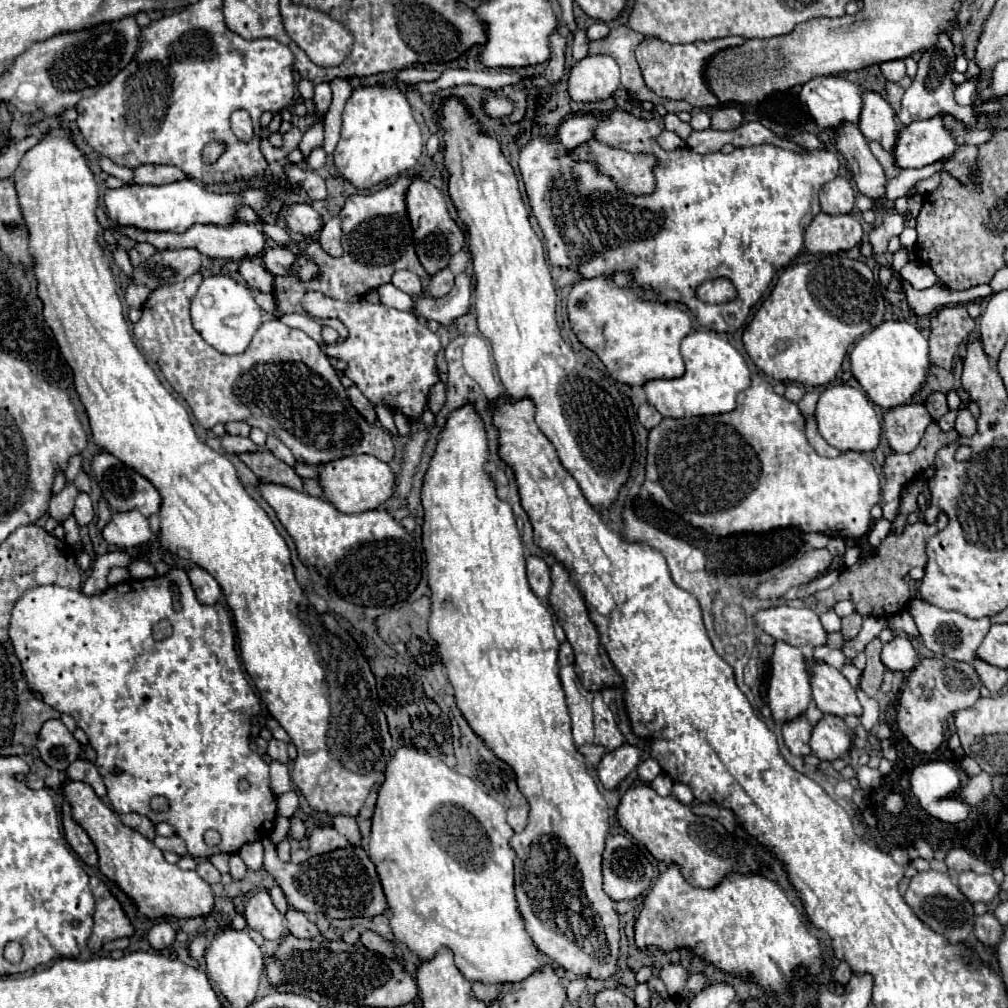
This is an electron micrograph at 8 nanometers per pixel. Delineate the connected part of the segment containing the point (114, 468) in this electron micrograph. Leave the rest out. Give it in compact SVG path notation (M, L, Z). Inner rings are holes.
M109 453L93 457L93 471L97 475L103 497L113 511L137 509L145 517L159 513L161 495L149 479L121 463Z

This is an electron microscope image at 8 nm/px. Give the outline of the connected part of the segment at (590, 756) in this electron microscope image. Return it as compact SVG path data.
M583 745L583 747L579 747L579 753L585 757L585 765L589 767L589 769L595 769L597 765L599 765L599 761L601 761L601 757L605 755L605 749L601 747L601 745Z

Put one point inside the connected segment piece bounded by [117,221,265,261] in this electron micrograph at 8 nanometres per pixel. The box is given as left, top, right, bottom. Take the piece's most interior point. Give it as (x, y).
(241, 240)

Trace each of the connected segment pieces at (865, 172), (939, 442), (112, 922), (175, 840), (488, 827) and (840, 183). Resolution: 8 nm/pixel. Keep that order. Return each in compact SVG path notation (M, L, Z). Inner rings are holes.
M845 123L837 129L837 141L835 141L839 153L847 159L853 181L857 183L857 189L861 195L867 195L879 209L883 209L885 201L885 187L887 177L879 165L879 161L873 157L867 139L861 135L857 125Z
M931 421L931 425L927 427L921 443L917 445L915 451L911 453L891 453L885 457L885 465L883 465L883 475L885 475L885 485L883 485L883 495L881 495L881 507L883 507L883 517L893 521L897 517L897 511L899 511L899 501L901 501L901 491L903 487L913 481L917 475L921 475L929 465L933 465L933 459L935 459L935 453L937 449L945 447L947 443L953 443L959 439L959 433L955 429L951 431L943 431L935 421Z
M91 877L91 893L95 899L93 911L93 931L87 941L91 951L101 949L105 941L113 941L119 937L133 935L133 927L125 913L121 911L119 901L109 893L105 883L99 877Z
M157 835L153 843L155 843L161 851L173 851L173 853L177 853L179 857L187 853L185 841L183 841L179 835L171 835L171 837L161 837L161 835Z
M399 747L395 751L393 759L387 763L385 781L379 787L379 797L377 797L377 805L375 805L375 813L373 813L373 827L371 827L371 839L369 839L367 855L373 859L377 873L381 877L383 891L385 891L385 897L389 903L389 917L391 917L391 927L393 927L395 937L401 943L405 943L411 949L411 953L415 953L423 961L433 959L433 955L441 947L449 947L455 955L455 965L459 967L459 971L469 981L513 983L513 981L521 981L521 979L529 977L531 973L539 971L543 965L549 963L547 955L541 953L535 947L533 939L527 935L523 919L517 913L517 901L515 901L515 893L513 893L513 859L515 859L515 853L509 847L509 839L513 837L513 829L509 827L505 815L507 815L505 807L501 803L497 803L489 793L485 793L471 777L465 777L465 775L457 773L455 769L449 769L439 757L429 755L425 751L417 751L415 747Z
M837 177L825 183L819 193L819 201L821 201L823 213L829 213L829 215L851 213L855 205L855 193L853 193L851 181L847 177Z

